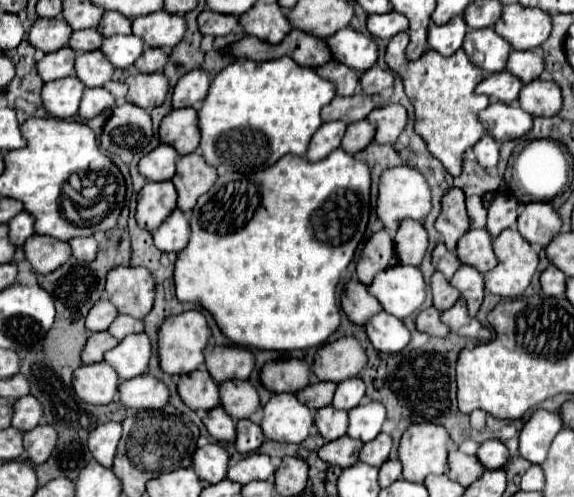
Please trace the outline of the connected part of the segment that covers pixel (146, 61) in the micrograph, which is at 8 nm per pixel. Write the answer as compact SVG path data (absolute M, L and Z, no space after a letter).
M147 48L133 64L139 72L157 72L167 64L167 54L161 48Z

